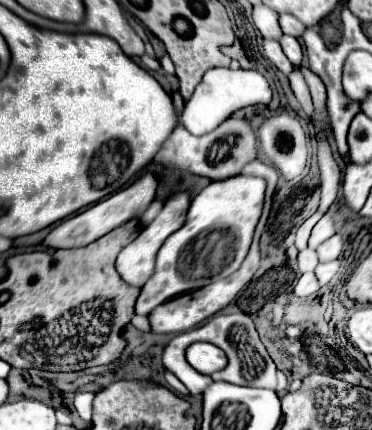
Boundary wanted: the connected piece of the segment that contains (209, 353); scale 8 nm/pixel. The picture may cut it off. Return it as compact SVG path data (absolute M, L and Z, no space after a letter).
M197 342L187 348L187 362L201 374L211 376L217 370L223 370L227 366L227 356L221 348L207 344L207 342Z

